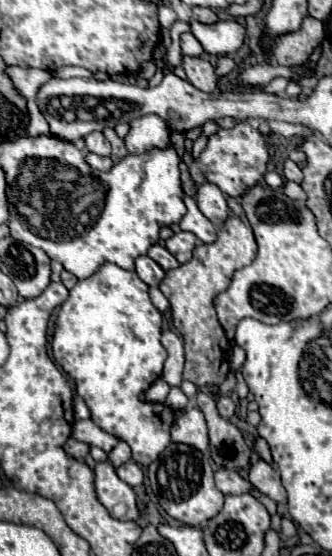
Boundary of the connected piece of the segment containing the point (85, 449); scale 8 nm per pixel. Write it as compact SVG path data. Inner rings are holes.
M69 437L69 439L67 439L67 443L63 445L63 449L65 449L65 453L67 453L67 455L71 455L71 457L75 457L75 459L79 459L79 461L83 461L83 459L85 459L85 455L89 453L89 445L87 445L87 443L77 441L75 437Z

